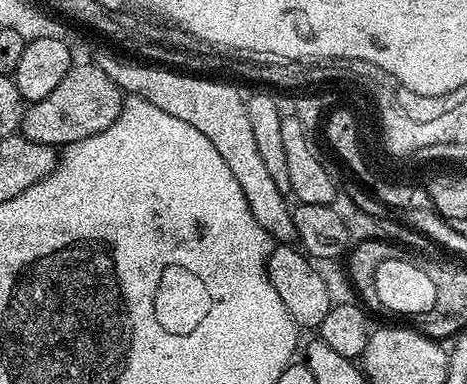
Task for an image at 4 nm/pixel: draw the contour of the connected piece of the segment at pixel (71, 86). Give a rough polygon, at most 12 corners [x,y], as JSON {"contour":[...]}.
{"contour":[[71,63],[21,135],[65,146],[122,115],[124,93],[97,63]]}

